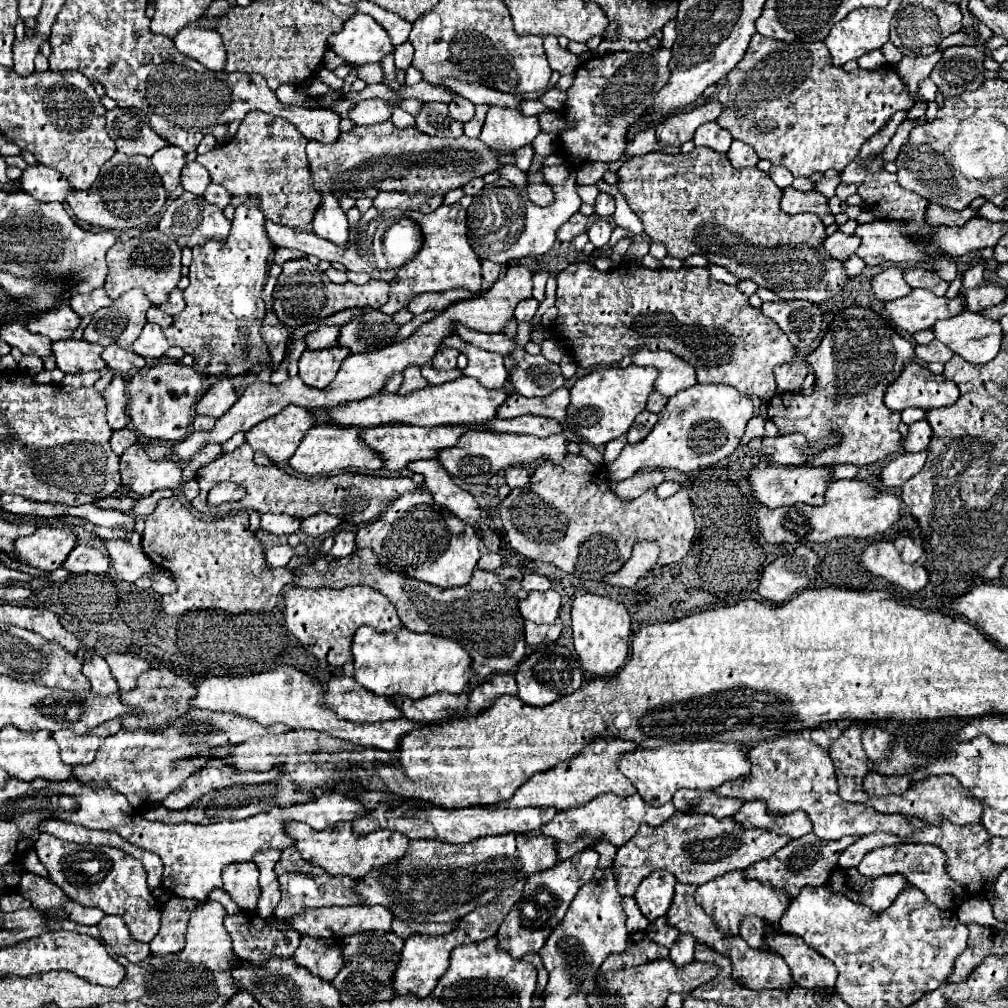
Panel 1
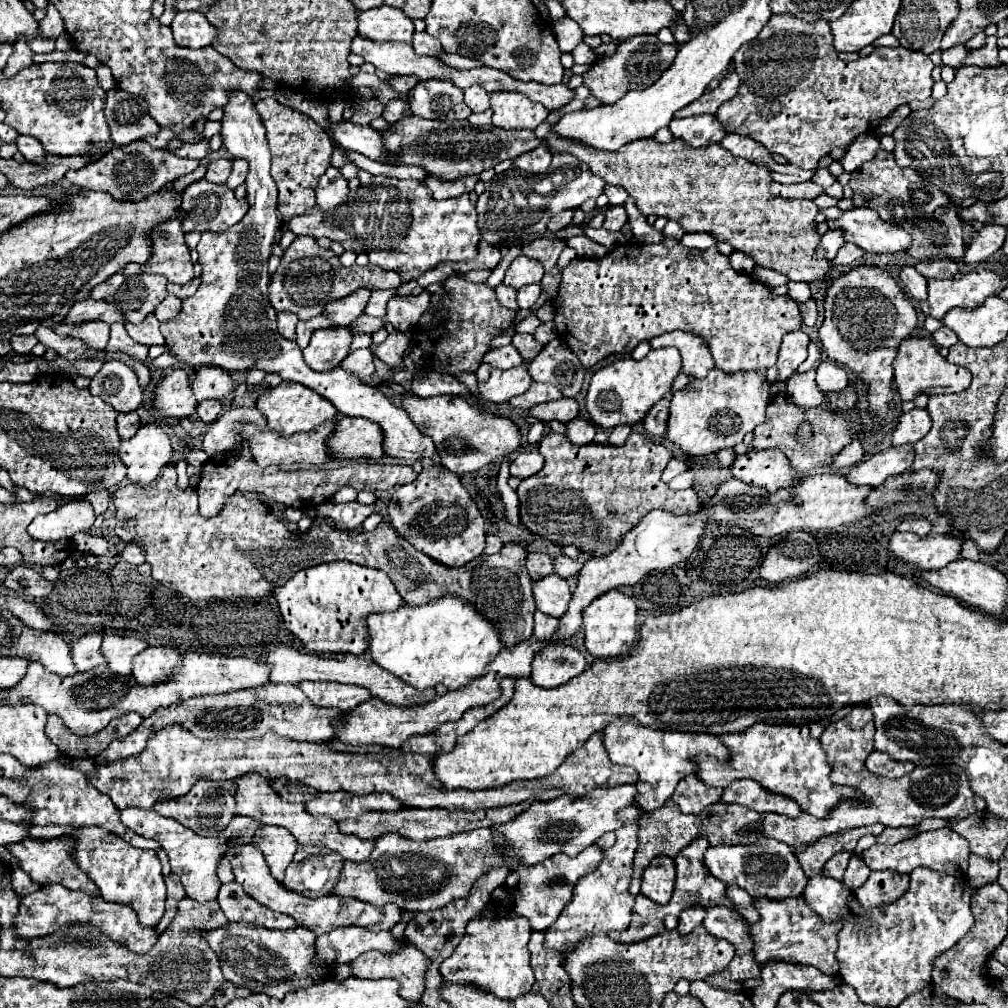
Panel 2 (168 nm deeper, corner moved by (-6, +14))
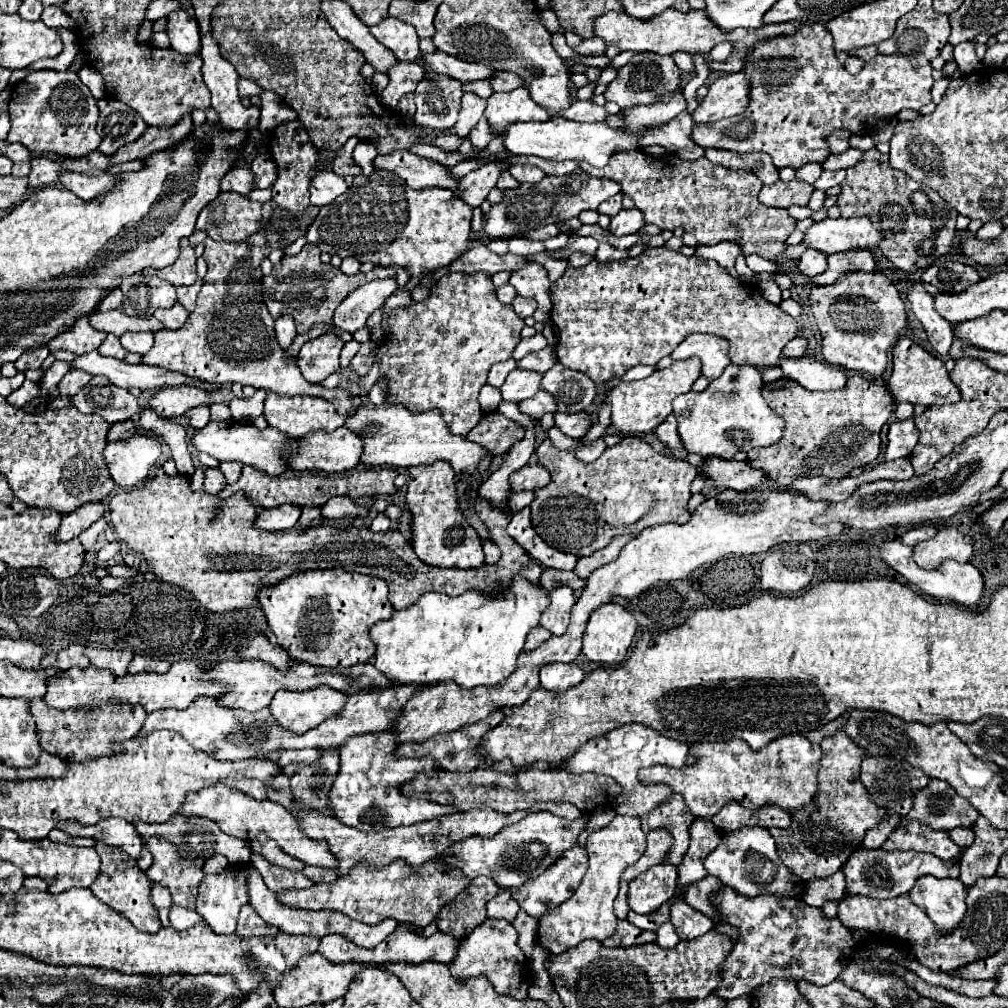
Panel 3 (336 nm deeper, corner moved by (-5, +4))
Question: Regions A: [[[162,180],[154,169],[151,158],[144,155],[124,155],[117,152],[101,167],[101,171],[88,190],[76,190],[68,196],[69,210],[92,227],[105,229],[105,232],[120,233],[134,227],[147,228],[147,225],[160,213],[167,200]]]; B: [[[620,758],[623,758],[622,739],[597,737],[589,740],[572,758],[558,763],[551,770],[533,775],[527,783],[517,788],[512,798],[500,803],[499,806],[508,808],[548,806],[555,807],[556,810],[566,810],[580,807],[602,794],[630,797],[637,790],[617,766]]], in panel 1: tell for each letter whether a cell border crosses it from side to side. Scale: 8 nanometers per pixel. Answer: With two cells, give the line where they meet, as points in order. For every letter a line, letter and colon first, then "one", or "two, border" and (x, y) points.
A: one
B: one

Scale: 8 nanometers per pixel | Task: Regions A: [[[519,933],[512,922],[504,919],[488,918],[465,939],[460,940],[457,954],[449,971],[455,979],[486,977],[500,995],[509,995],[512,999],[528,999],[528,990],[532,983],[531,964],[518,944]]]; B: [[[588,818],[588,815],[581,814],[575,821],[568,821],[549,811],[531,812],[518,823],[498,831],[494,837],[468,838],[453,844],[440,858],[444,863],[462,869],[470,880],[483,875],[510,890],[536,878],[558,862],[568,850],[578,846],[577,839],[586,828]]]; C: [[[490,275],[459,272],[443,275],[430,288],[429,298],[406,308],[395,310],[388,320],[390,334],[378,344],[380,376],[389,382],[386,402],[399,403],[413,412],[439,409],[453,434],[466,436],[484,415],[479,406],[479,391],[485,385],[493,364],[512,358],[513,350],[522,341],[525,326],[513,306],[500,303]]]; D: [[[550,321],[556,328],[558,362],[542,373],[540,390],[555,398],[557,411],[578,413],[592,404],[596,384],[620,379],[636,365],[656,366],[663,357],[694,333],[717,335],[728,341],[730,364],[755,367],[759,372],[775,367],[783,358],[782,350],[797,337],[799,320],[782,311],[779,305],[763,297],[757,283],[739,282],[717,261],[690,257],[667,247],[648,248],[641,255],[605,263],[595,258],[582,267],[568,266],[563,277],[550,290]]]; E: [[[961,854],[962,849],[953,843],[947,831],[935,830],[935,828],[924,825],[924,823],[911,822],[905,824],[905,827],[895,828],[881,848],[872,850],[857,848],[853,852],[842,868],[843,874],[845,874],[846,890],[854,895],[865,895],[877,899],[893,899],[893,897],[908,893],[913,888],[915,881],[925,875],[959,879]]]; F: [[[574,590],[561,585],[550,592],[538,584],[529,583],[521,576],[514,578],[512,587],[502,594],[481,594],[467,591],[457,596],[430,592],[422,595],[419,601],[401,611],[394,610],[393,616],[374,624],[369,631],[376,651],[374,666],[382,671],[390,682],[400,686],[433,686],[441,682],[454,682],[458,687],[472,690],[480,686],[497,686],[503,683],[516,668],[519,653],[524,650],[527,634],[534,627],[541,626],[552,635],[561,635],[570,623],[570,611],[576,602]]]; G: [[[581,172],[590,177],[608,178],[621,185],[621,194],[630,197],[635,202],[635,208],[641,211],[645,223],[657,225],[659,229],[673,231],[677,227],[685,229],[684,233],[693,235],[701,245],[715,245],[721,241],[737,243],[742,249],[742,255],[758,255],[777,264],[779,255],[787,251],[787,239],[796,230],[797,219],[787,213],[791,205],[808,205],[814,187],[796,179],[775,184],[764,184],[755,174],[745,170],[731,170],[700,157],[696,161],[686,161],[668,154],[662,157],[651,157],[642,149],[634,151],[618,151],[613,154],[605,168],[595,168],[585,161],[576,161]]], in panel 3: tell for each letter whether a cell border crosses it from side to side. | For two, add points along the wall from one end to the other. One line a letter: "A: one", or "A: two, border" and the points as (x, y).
A: one
B: one
C: one
D: two, border (557, 362), (560, 362), (567, 368), (584, 372), (595, 384)
E: two, border (879, 848), (888, 852), (909, 849), (928, 851), (940, 858), (951, 857), (959, 859)
F: two, border (548, 592), (548, 603), (539, 616), (540, 625)
G: two, border (763, 183), (758, 191), (758, 200), (767, 206), (784, 207), (787, 209)

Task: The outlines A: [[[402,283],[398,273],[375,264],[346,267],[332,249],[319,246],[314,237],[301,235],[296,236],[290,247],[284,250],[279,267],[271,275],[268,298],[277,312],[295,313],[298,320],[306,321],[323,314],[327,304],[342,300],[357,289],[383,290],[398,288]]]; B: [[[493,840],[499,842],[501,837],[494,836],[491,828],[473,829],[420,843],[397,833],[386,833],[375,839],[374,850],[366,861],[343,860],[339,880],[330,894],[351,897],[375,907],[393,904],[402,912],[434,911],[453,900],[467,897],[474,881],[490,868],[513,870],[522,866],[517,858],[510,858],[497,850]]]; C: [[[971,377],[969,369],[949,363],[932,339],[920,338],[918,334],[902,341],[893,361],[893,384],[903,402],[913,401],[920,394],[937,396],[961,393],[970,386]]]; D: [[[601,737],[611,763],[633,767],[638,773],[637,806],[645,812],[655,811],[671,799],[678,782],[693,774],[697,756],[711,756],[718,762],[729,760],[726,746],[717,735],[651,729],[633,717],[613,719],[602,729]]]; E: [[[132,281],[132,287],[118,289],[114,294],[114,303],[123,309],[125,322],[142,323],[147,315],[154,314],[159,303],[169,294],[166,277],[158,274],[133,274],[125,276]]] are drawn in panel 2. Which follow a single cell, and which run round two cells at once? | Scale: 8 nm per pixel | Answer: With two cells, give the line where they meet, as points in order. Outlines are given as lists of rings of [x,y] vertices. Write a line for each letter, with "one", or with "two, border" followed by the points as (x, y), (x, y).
A: one
B: one
C: one
D: one
E: one

